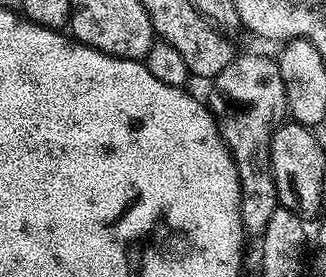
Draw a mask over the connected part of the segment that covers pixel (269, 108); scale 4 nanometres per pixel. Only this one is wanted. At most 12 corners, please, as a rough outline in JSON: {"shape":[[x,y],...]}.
{"shape":[[233,55],[214,78],[240,179],[240,227],[264,235],[280,199],[270,142],[289,111],[277,61]]}

